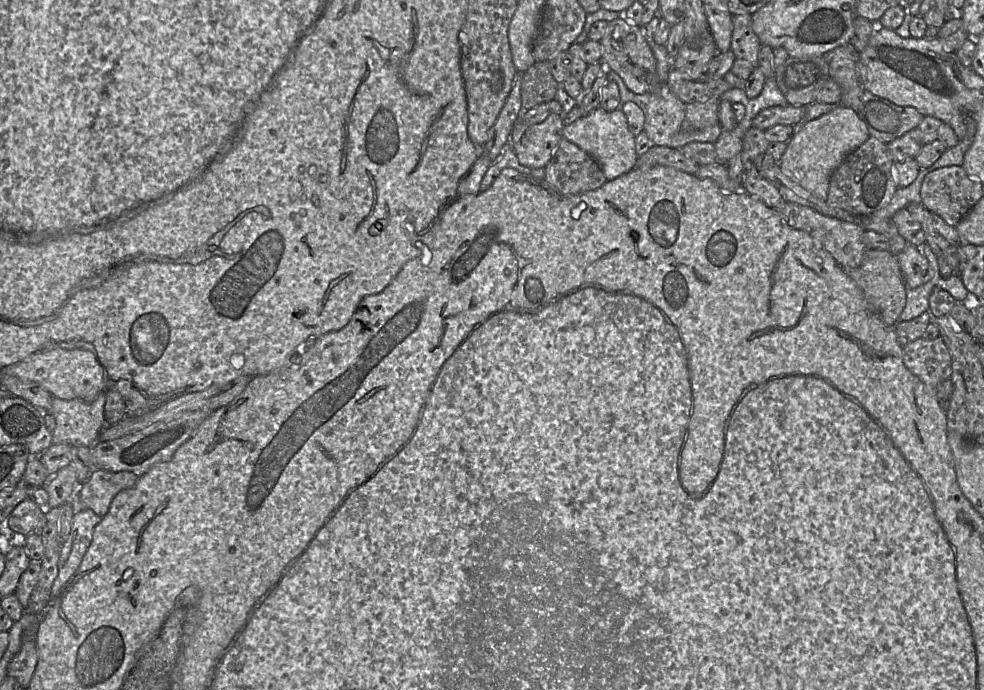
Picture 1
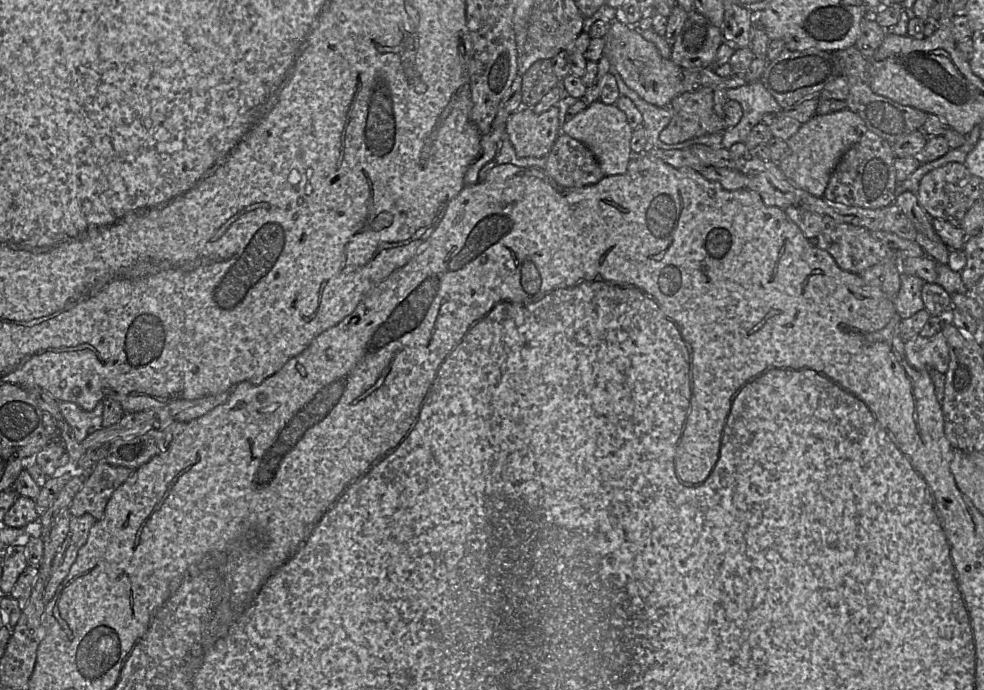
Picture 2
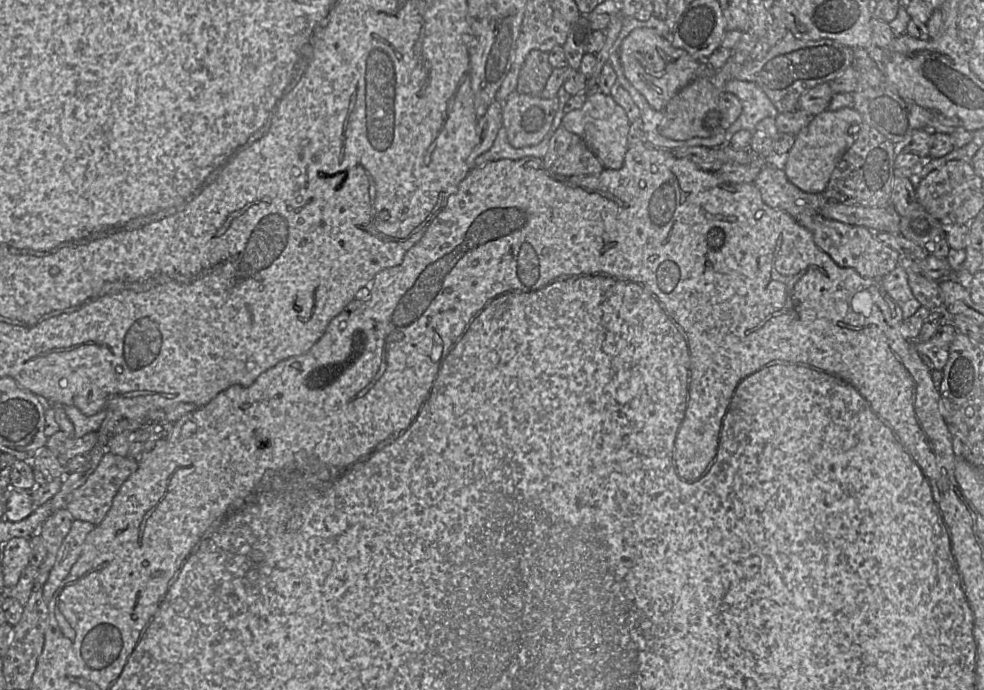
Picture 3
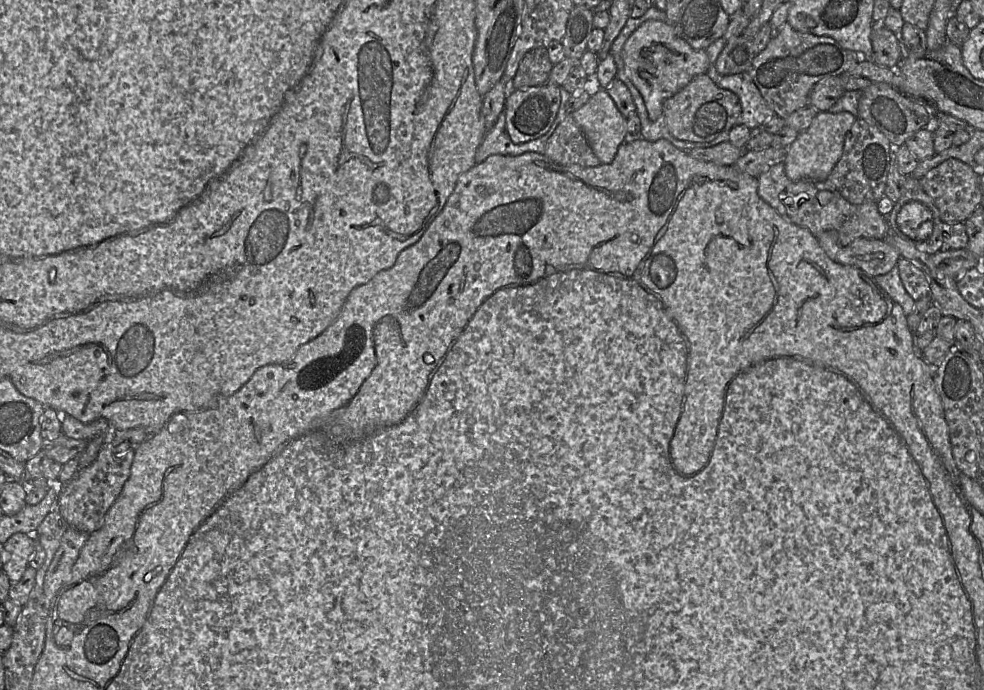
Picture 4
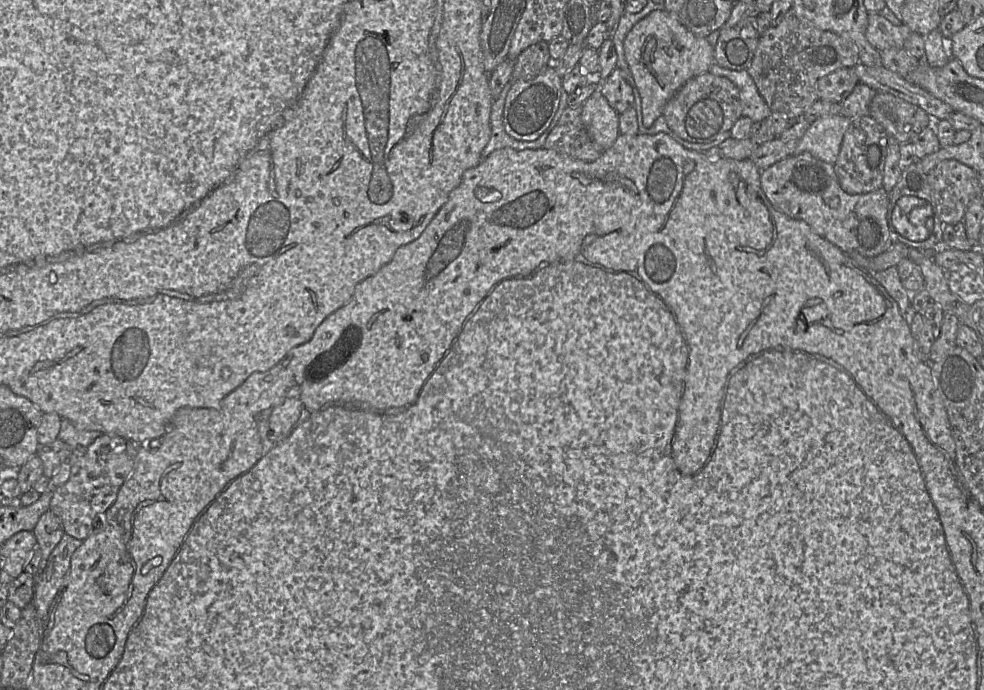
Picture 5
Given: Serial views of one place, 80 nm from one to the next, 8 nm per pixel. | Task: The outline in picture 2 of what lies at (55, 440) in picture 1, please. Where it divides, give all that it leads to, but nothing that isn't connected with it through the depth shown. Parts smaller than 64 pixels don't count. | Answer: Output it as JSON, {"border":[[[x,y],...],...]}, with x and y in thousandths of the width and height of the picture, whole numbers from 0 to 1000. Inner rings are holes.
{"border":[[[60,583],[61,596],[70,614],[76,636],[83,641],[90,629],[104,620],[106,583],[99,584],[93,596],[82,593],[77,584]]]}

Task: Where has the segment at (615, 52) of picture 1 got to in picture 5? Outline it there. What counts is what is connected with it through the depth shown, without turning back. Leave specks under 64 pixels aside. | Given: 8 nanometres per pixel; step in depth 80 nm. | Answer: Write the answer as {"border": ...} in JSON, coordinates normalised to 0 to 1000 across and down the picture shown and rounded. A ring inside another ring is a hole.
{"border":[[[665,14],[647,32],[634,58],[635,86],[651,141],[652,174],[661,184],[673,167],[677,149],[702,113],[721,103],[726,86],[726,68],[718,55],[709,54],[701,46],[690,29],[690,20],[674,14]]]}

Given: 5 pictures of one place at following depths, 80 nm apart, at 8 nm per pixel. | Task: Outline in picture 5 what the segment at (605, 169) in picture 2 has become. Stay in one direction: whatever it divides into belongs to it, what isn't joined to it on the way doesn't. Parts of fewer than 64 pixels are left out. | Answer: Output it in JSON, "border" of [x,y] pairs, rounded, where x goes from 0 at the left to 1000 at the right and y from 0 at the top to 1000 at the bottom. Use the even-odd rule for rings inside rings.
{"border":[[[606,130],[591,152],[590,175],[610,219],[620,214],[629,197],[629,165]]]}

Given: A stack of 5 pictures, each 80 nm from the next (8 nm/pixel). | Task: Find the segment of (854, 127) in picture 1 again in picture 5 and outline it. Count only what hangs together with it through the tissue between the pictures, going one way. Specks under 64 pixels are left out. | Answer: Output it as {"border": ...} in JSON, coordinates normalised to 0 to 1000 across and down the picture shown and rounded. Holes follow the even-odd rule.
{"border":[[[858,167],[836,168],[825,177],[812,203],[807,223],[821,220],[848,239],[865,172]]]}

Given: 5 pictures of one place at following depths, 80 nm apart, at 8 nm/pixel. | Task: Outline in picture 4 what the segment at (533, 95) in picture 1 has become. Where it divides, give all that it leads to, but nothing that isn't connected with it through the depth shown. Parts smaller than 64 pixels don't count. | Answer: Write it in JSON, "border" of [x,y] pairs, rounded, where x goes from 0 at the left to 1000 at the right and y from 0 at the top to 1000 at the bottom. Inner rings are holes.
{"border":[[[548,68],[540,71],[529,87],[518,128],[537,129],[556,120],[562,96],[558,86],[556,70]]]}

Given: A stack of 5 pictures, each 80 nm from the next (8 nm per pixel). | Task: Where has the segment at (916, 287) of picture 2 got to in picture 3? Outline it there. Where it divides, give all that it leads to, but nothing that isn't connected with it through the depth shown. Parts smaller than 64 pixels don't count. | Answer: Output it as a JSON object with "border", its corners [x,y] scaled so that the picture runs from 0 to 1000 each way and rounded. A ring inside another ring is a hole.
{"border":[[[912,386],[893,404],[893,410],[907,435],[916,446],[919,462],[924,461],[936,445],[923,410],[920,390]]]}

